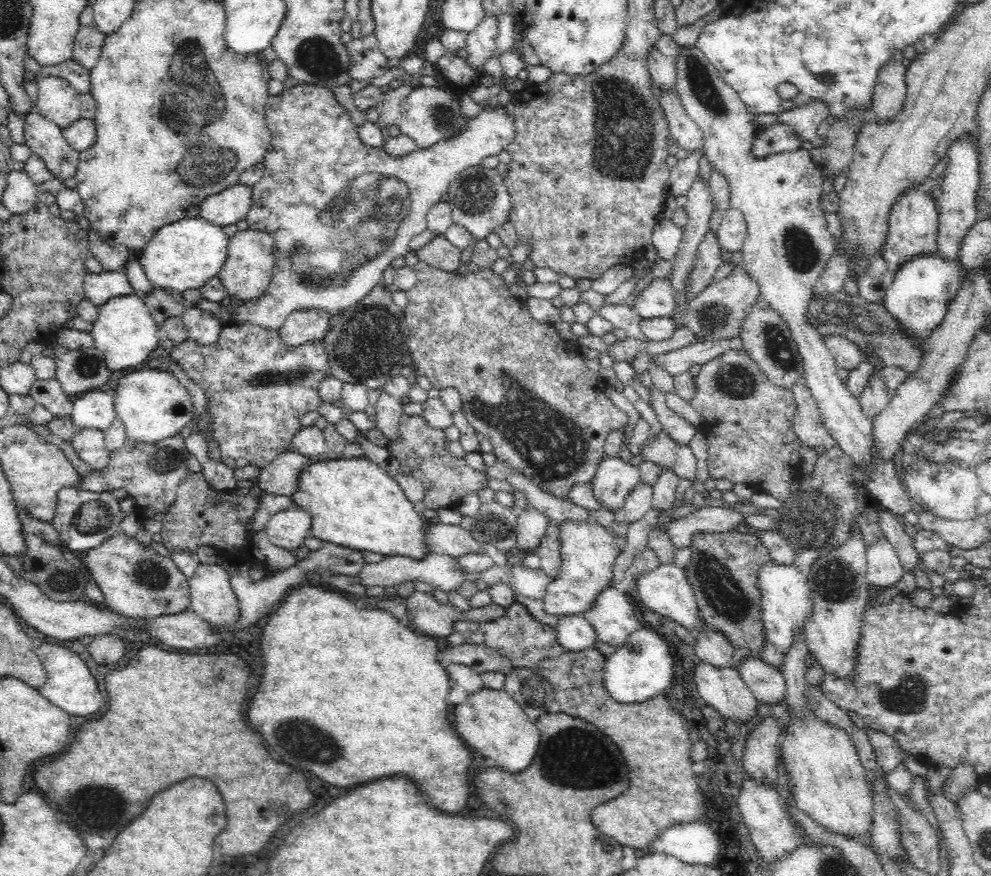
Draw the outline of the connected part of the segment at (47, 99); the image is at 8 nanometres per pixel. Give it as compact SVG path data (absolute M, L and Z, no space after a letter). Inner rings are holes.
M48 75L36 81L36 107L43 118L56 123L61 129L81 118L79 93L66 79Z

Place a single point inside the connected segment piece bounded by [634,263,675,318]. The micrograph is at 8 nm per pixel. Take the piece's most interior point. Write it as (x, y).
(658, 299)

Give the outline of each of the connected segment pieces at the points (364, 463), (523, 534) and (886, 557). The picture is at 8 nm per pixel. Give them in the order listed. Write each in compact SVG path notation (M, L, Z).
M365 456L328 460L315 460L306 464L300 472L298 486L294 490L292 504L310 513L310 531L321 543L329 542L359 551L367 550L384 557L396 555L422 560L428 555L425 544L427 521L418 515L412 502L406 499L404 492L392 476L385 472L380 464L368 460Z
M527 506L518 515L516 524L517 551L533 552L549 526L548 517L539 510Z
M879 535L866 546L867 581L874 587L890 587L905 571L894 545Z

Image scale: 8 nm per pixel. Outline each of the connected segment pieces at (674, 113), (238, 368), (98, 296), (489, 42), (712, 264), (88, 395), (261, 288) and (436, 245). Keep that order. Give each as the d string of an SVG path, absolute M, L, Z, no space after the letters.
M675 89L664 91L659 103L668 123L669 135L676 141L678 149L684 149L688 155L703 150L702 129L688 116Z
M228 324L224 326L222 336L215 344L198 344L196 350L178 352L187 346L194 346L189 338L186 342L174 345L172 360L205 394L205 412L212 440L218 443L220 461L229 468L244 468L252 465L260 470L270 464L276 456L292 450L294 435L303 427L301 418L307 412L318 411L320 383L330 375L329 357L324 340L314 340L291 348L283 344L278 331L263 329L249 324Z
M123 270L114 272L102 271L100 273L87 273L83 282L88 300L101 307L110 299L117 296L128 296L134 289L128 283Z
M484 16L472 32L467 34L465 49L468 51L467 66L485 75L484 62L497 53L498 17Z
M709 230L694 254L692 270L688 272L688 282L682 288L684 289L684 300L682 300L684 303L692 301L712 284L716 270L723 264L720 249L716 234Z
M90 390L81 394L73 404L70 419L77 430L105 431L117 417L112 392Z
M250 228L238 230L229 236L227 254L221 271L217 277L226 287L228 296L240 298L240 300L254 300L265 294L268 288L275 265L273 255L274 239L270 233Z
M443 236L432 237L429 242L422 244L415 251L418 260L428 264L432 268L442 271L456 271L460 264L460 250Z

